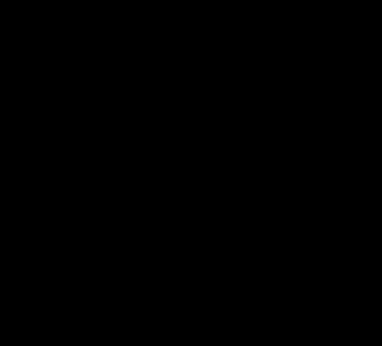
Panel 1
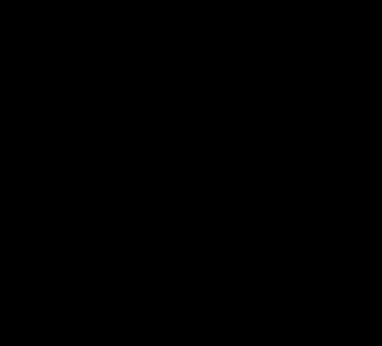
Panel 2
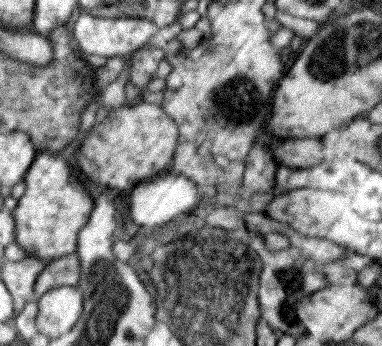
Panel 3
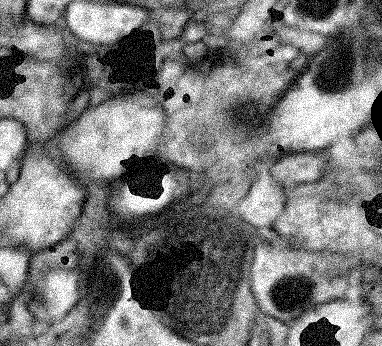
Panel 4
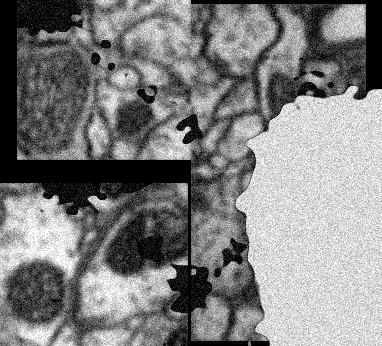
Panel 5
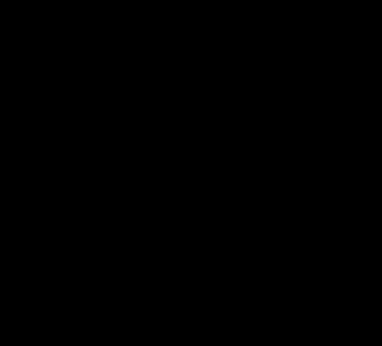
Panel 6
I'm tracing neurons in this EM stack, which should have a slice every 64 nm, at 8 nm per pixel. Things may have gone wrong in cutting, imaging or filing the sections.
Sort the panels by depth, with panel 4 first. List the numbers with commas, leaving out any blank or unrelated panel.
4, 3, 5

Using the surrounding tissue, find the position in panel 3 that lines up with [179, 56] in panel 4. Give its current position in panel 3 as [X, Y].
[173, 44]

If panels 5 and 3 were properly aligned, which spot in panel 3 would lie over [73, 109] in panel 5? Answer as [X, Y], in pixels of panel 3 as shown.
[238, 305]

